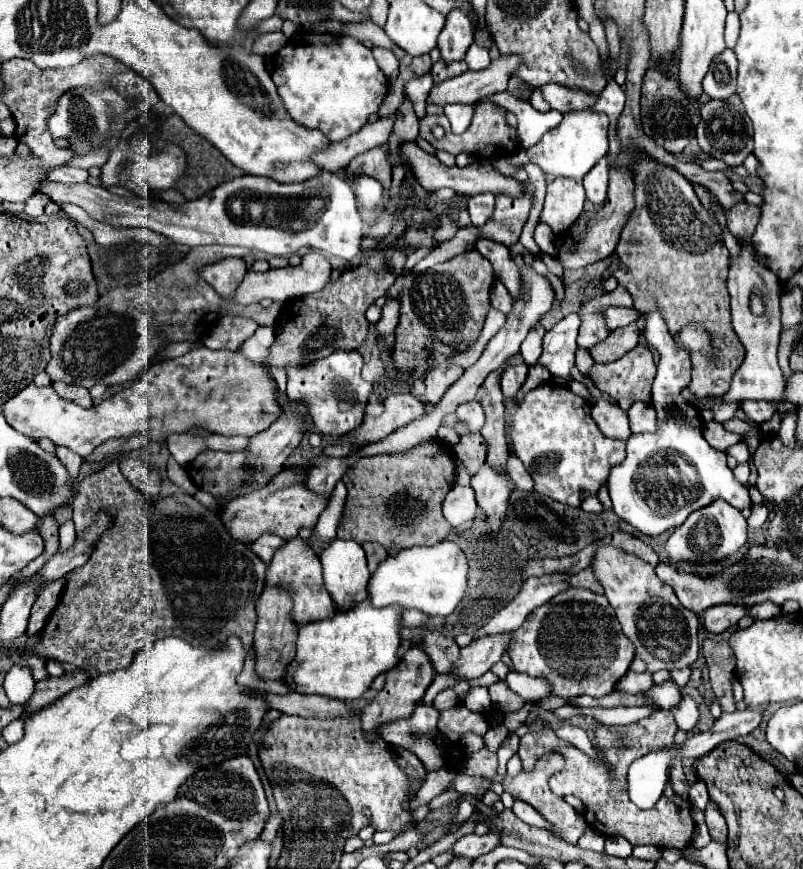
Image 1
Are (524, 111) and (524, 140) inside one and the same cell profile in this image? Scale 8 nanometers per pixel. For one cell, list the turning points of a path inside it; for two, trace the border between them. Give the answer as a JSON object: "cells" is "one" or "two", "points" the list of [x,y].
{"cells":"one","points":[[532,126]]}

